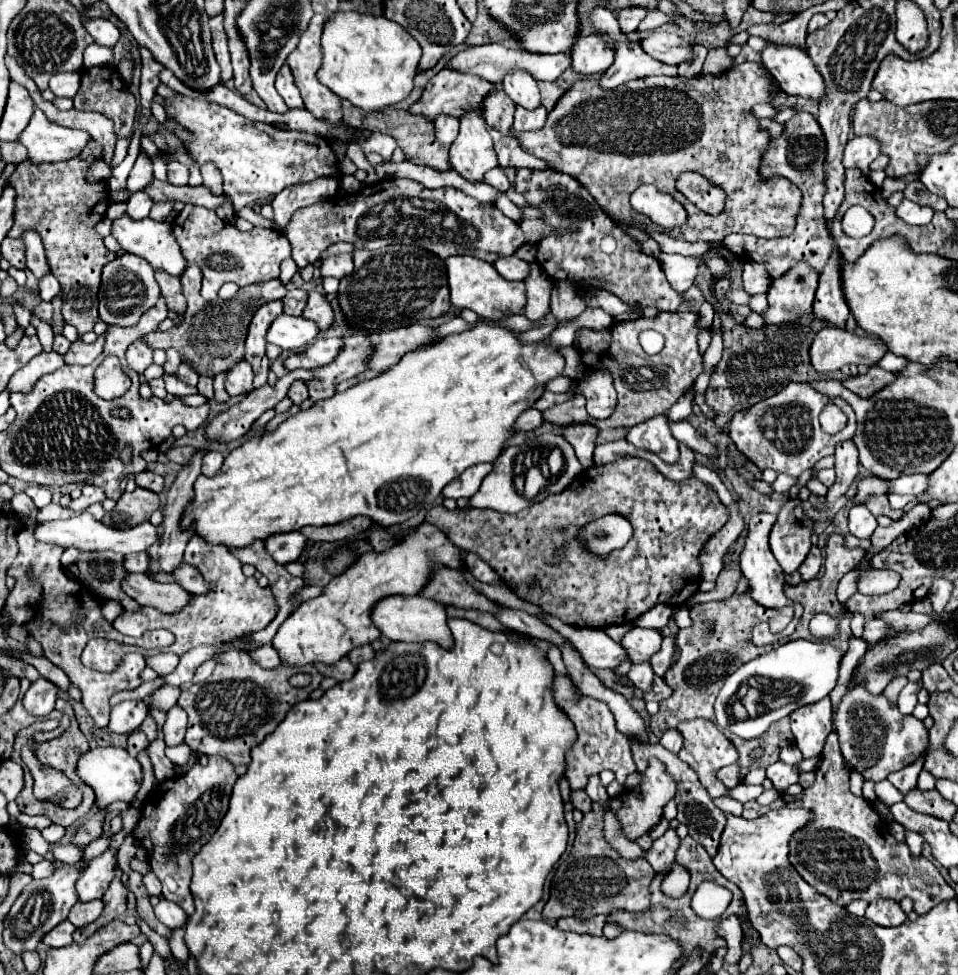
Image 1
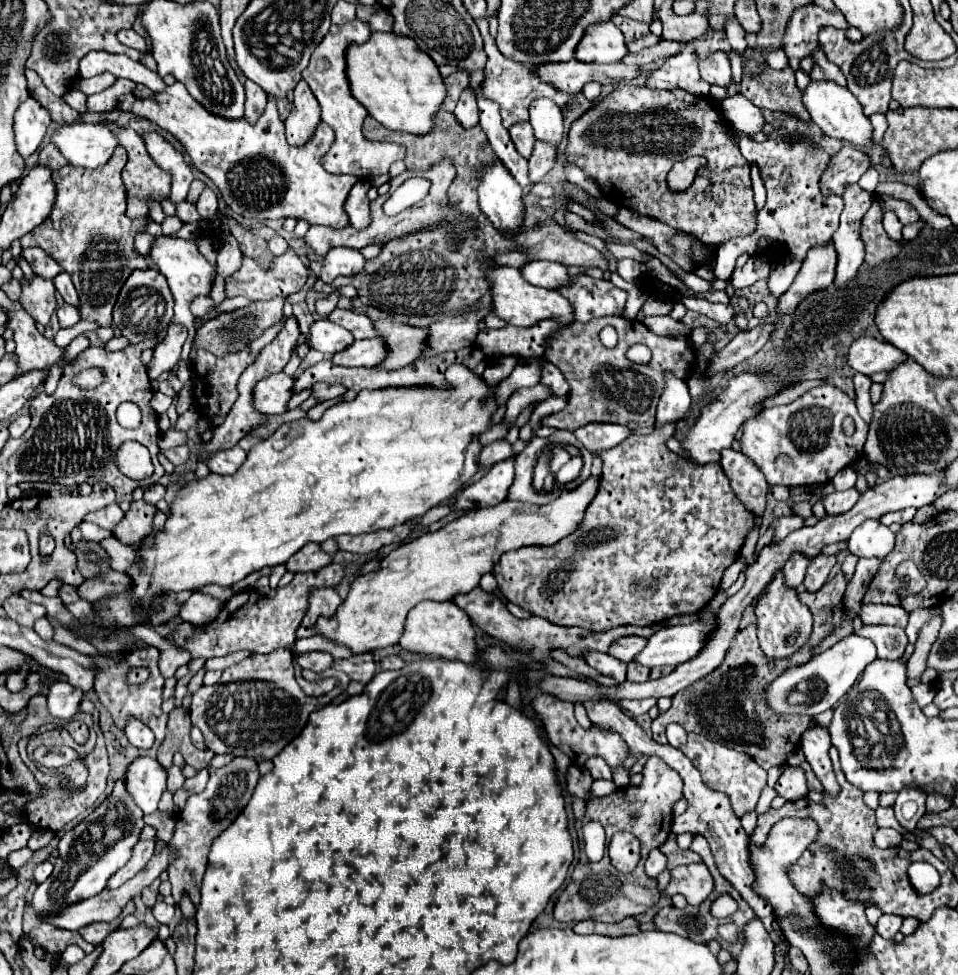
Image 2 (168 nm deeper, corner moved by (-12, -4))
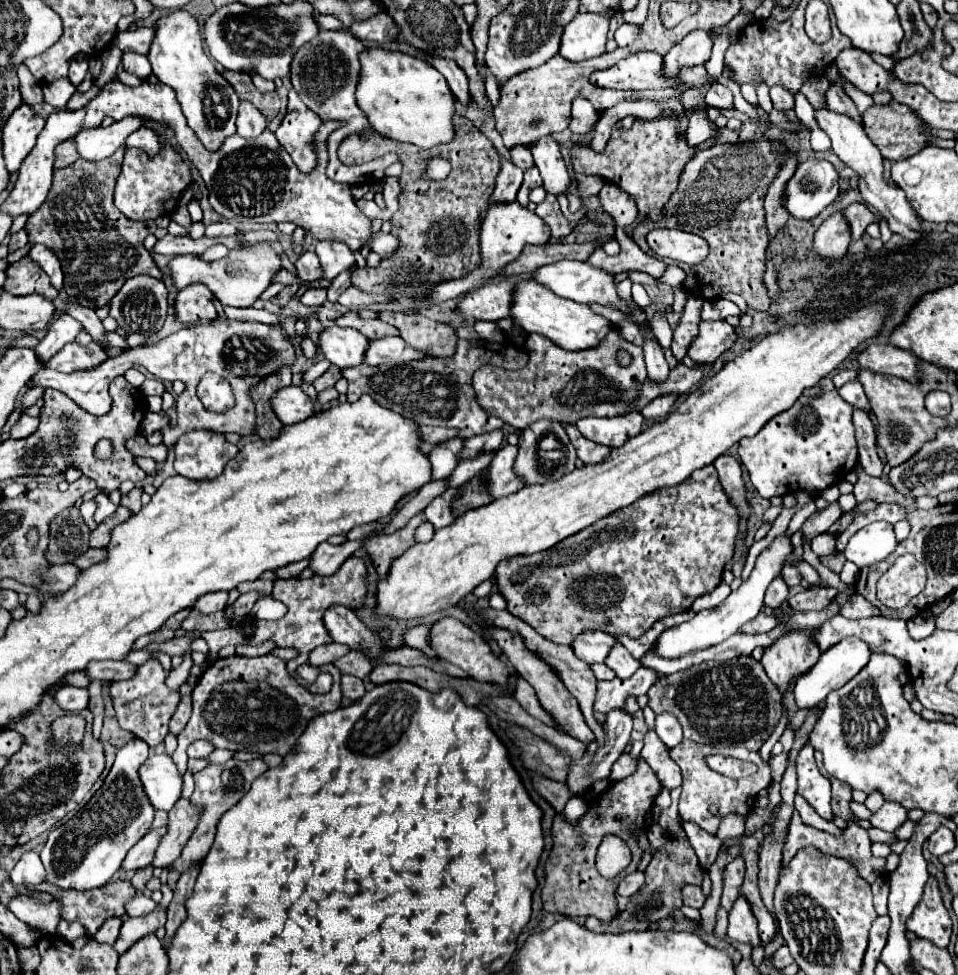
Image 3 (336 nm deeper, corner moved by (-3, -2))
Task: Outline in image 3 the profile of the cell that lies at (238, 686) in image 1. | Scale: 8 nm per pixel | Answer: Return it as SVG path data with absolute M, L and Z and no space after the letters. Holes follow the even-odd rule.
M233 655L211 663L193 689L193 715L177 737L179 747L173 753L173 759L181 773L187 765L187 747L197 739L215 739L215 747L231 751L257 751L263 755L279 753L285 757L295 747L311 717L341 707L341 671L331 663L327 665L327 671L333 675L331 691L325 695L311 695L287 673L287 663L275 655L253 659Z

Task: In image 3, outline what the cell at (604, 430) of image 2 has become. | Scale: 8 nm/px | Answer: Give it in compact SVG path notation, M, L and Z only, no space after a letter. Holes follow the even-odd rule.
M633 413L625 417L583 417L575 423L583 437L607 447L621 447L627 439L641 433L643 415Z

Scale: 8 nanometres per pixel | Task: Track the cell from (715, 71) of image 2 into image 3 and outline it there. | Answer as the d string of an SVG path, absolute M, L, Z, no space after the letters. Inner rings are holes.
M711 83L707 93L705 93L705 103L707 107L715 107L715 109L733 109L733 93L721 85L721 83Z

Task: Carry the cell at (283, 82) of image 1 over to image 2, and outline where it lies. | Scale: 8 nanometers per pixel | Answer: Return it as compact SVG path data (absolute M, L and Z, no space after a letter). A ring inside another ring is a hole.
M302 79L294 87L294 103L294 113L284 121L286 139L292 145L304 145L310 139L316 125L320 123L320 107L310 87Z

